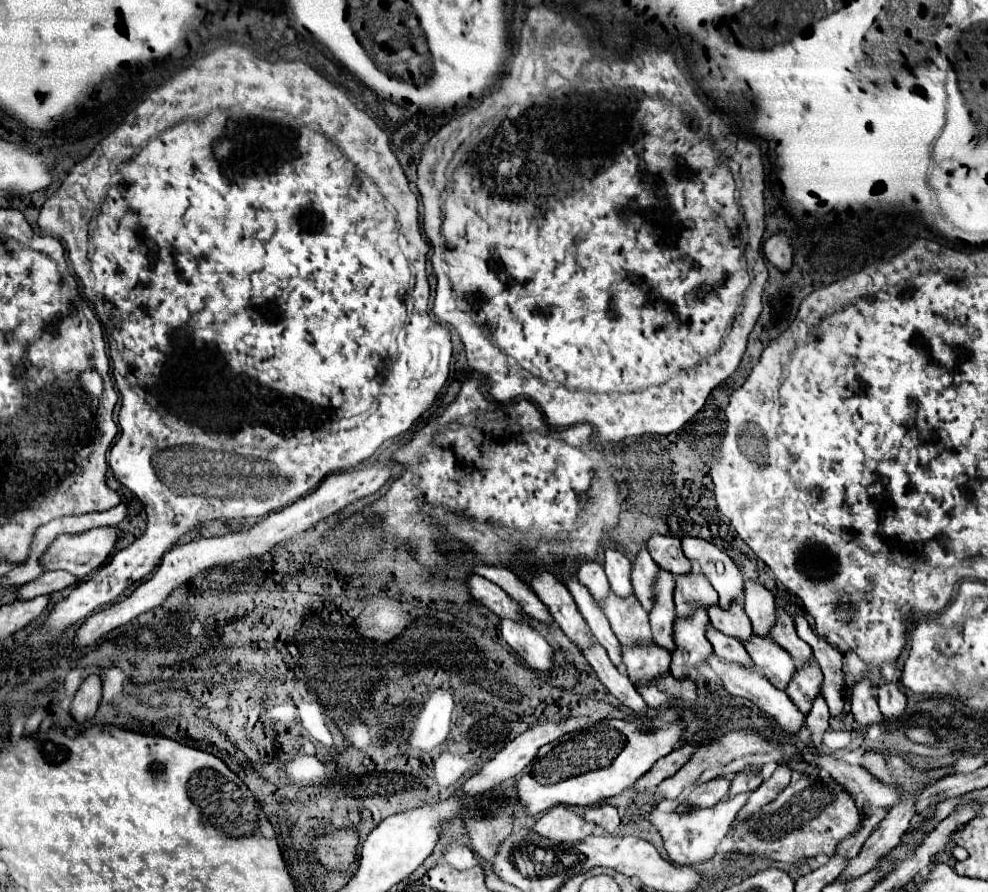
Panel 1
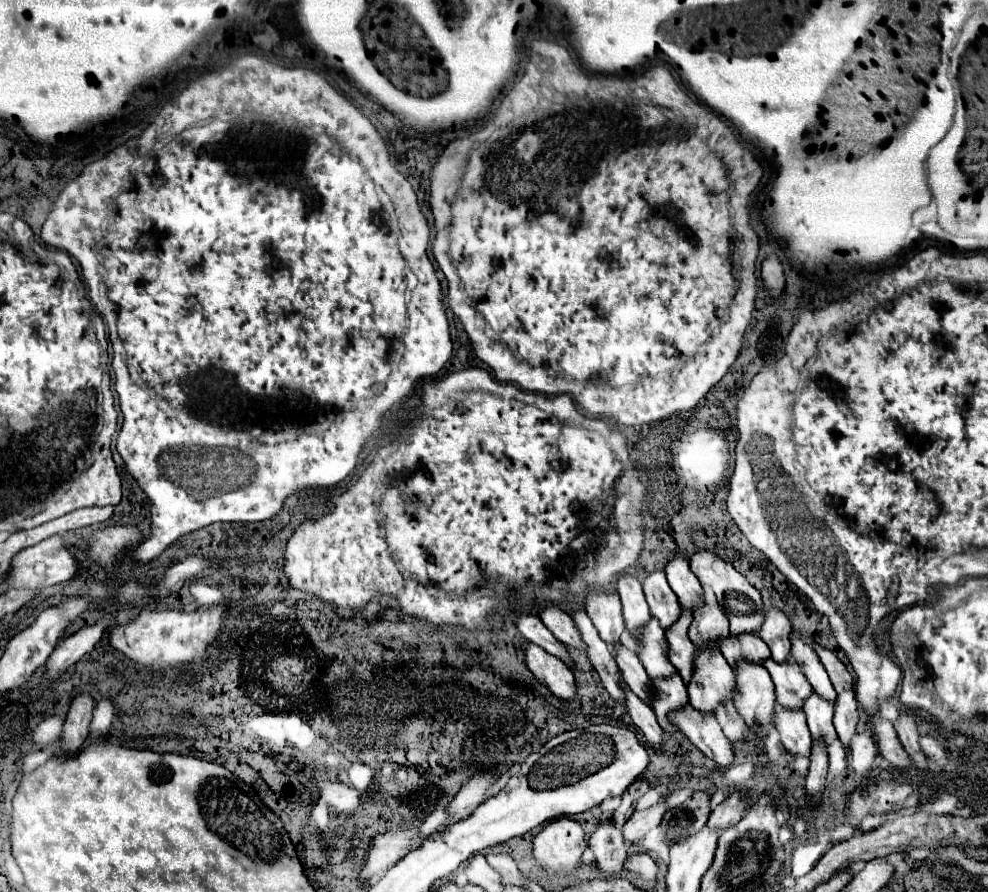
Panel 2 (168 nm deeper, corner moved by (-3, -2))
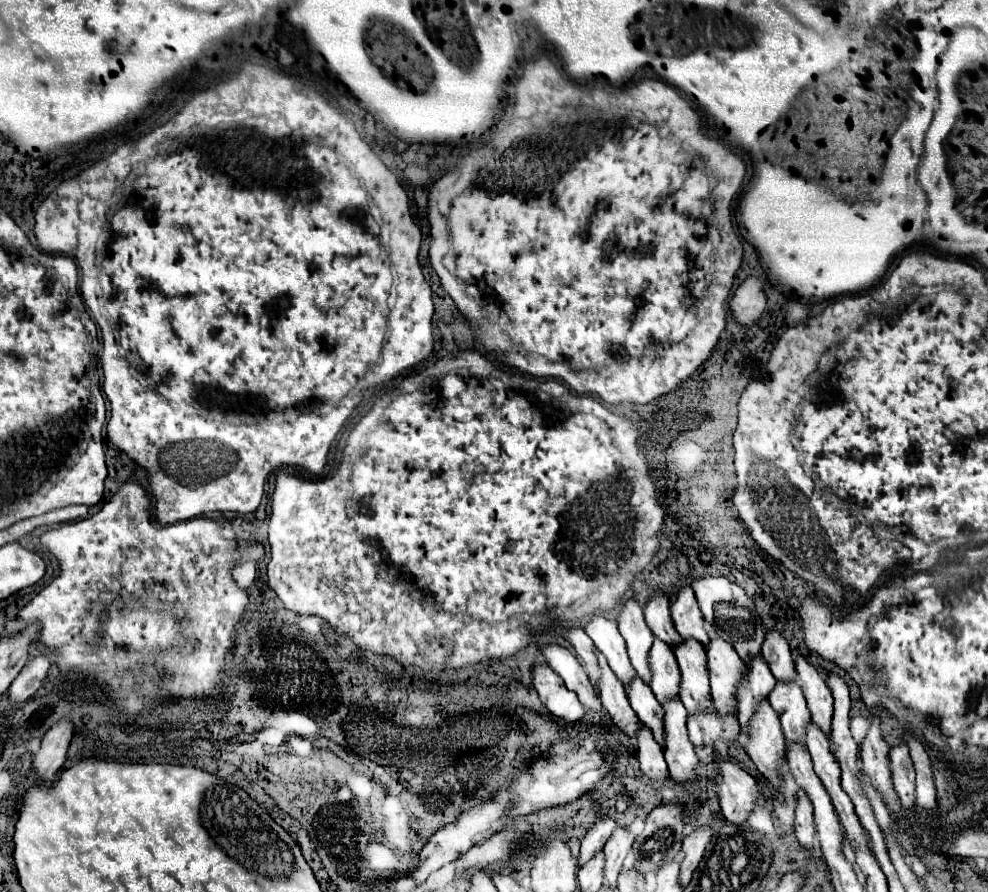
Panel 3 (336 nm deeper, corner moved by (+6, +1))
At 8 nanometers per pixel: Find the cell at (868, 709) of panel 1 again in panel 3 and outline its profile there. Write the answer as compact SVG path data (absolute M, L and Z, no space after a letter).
M907 744L891 746L889 758L891 758L891 772L893 772L895 790L901 798L903 810L909 812L915 806L915 770L913 770L913 762L911 762Z

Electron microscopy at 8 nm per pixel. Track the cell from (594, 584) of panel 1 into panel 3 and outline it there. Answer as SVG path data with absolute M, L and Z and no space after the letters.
M595 616L585 626L585 632L595 642L597 650L601 650L605 654L605 658L609 662L609 668L615 672L615 676L627 688L637 678L637 674L635 674L635 670L629 662L623 636L617 630L617 622L607 618L607 616Z

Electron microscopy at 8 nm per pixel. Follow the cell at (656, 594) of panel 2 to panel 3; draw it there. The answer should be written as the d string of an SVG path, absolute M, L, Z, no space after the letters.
M665 594L651 596L651 600L645 606L645 622L651 628L651 632L661 638L669 646L677 646L683 642L683 638L673 628L671 616L669 616L669 598Z

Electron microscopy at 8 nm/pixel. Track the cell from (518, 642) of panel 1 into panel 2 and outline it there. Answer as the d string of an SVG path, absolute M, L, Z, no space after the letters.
M534 643L524 645L524 657L526 657L528 669L534 673L534 677L542 685L546 685L552 691L552 695L556 695L558 699L564 699L564 701L576 699L574 675L562 659L554 657L552 653L542 651Z

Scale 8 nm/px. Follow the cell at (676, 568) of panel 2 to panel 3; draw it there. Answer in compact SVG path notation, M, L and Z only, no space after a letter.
M683 588L673 596L671 600L671 618L675 624L675 630L681 634L681 638L693 638L701 642L703 646L709 644L709 634L703 626L703 614L697 606L697 598L691 588Z

